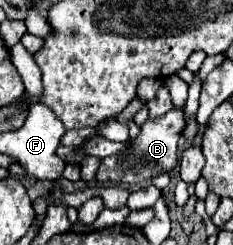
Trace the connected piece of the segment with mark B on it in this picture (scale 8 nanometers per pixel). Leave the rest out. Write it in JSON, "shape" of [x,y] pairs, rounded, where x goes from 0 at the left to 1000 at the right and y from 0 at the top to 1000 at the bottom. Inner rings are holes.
{"shape":[[[730,449],[721,465],[687,473],[687,482],[635,482],[618,498],[618,514],[601,522],[592,563],[558,563],[549,588],[558,604],[498,629],[498,637],[464,637],[438,653],[421,702],[412,702],[412,735],[421,743],[532,743],[532,751],[601,751],[601,759],[635,759],[644,735],[661,727],[661,694],[678,702],[730,702],[755,686],[764,669],[764,571],[773,571],[773,539],[781,539],[781,449]]]}

